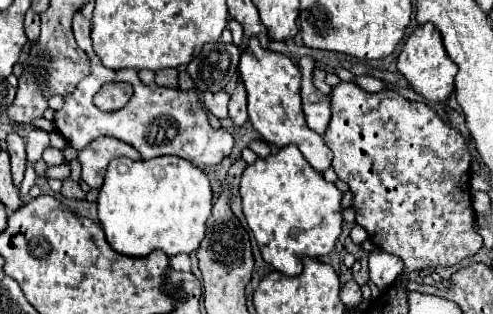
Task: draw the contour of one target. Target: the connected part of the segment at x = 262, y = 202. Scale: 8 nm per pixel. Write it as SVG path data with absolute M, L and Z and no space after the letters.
M288 145L246 167L240 181L244 217L252 229L266 263L284 275L298 275L304 257L324 257L334 251L342 233L344 193L314 171L298 147Z

